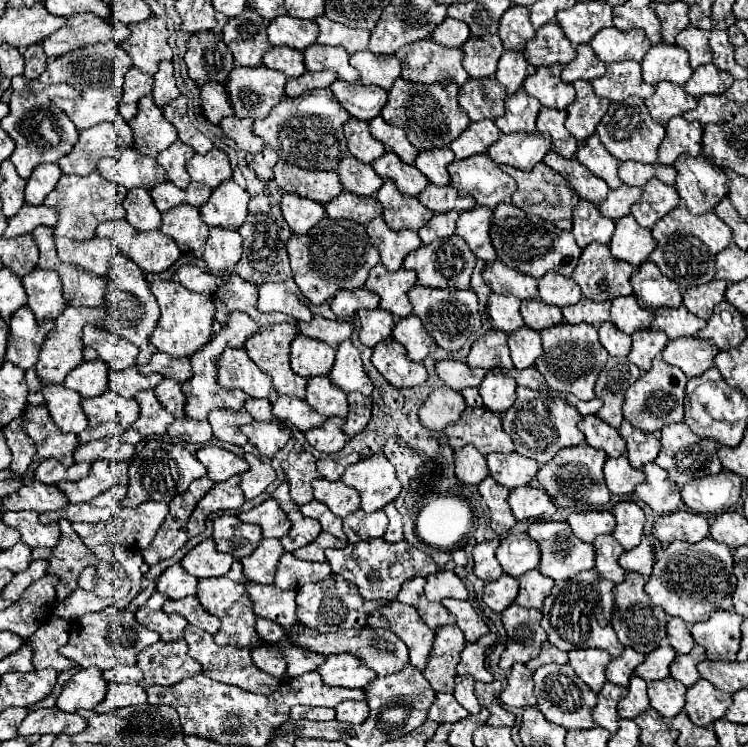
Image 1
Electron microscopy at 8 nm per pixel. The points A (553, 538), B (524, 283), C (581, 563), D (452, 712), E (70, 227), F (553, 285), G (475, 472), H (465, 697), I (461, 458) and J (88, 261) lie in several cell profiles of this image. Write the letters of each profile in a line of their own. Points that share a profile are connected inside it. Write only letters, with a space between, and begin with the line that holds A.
A C
B
D
E
F
G I
H
J

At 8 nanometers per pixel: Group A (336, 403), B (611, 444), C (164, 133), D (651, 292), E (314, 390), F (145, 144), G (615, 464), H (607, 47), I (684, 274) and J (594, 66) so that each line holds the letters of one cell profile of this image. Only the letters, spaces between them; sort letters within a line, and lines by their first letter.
A E
B
C F
D
G
H
I
J

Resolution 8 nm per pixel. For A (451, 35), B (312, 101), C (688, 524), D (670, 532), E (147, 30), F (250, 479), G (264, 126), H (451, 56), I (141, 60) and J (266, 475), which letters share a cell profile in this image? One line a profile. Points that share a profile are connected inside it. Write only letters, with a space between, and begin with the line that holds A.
A
B G
C D
E I
F J
H

